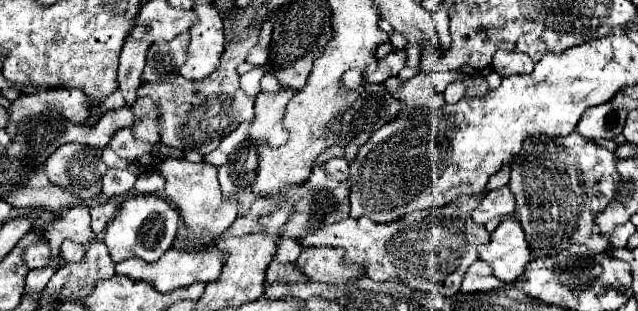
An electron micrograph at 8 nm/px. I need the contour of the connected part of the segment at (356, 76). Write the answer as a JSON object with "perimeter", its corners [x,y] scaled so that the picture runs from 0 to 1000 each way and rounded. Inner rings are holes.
{"perimeter":[[[555,222],[555,228],[545,228],[539,248],[536,248],[536,286],[542,286],[542,293],[555,293],[555,286],[561,286],[564,280],[564,267],[567,267],[567,228],[564,222]]]}

